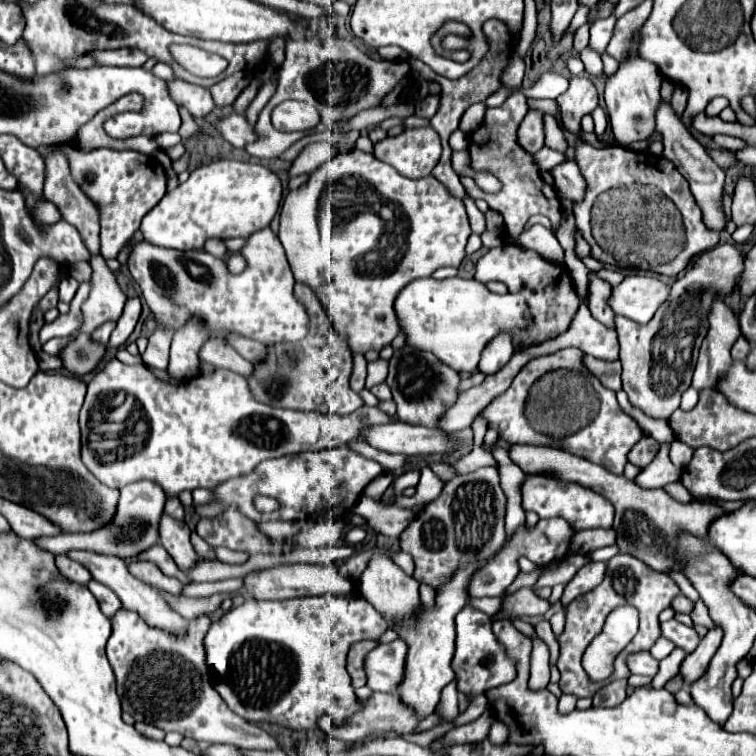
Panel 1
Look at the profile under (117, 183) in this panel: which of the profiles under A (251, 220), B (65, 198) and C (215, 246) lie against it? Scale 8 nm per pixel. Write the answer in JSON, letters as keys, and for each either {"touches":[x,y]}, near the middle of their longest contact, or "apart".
{"A":{"touches":[150,209]},"B":{"touches":[81,191]},"C":"apart"}

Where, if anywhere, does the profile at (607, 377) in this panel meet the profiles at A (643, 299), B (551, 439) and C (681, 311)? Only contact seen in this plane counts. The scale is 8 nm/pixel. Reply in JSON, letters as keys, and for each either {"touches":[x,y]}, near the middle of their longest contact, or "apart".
{"A":"apart","B":{"touches":[595,376]},"C":{"touches":[621,373]}}

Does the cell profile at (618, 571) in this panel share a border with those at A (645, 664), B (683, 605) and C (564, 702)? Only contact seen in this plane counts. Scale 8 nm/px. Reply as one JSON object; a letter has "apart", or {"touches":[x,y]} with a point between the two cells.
{"A":{"touches":[632,654]},"B":{"touches":[673,598]},"C":{"touches":[571,694]}}

